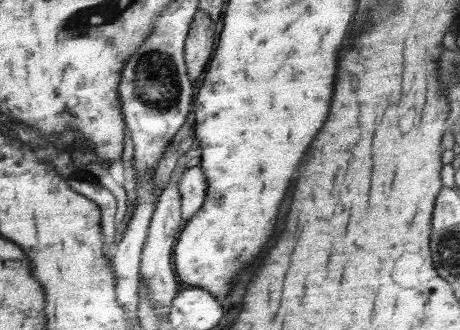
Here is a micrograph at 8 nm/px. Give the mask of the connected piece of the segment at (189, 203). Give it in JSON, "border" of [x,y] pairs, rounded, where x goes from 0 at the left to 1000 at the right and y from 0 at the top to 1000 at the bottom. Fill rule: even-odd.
{"border":[[[435,503],[404,509],[385,555],[393,597],[393,648],[407,667],[430,645],[450,594],[450,542]]]}

